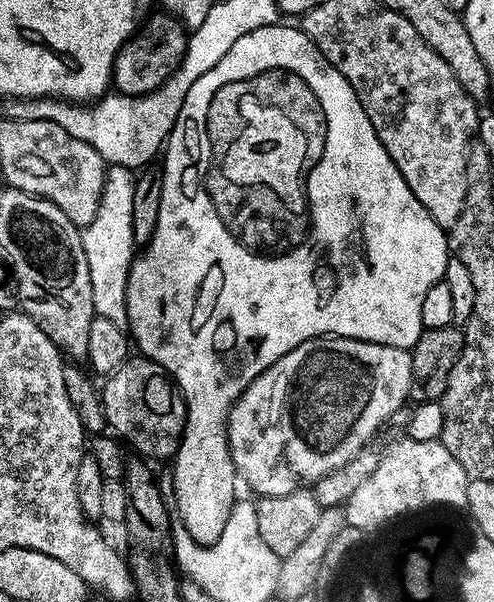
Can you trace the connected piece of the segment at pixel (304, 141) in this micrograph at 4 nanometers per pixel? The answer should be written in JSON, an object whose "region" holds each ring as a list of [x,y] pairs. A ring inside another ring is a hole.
{"region":[[[284,26],[254,29],[254,33],[238,37],[230,53],[226,53],[226,57],[222,57],[222,61],[218,61],[218,65],[214,65],[210,73],[202,73],[202,77],[198,77],[198,81],[190,85],[190,93],[186,93],[186,101],[182,101],[178,121],[172,134],[168,136],[166,150],[162,155],[164,180],[158,225],[154,229],[152,240],[133,258],[128,278],[127,330],[130,332],[131,342],[135,350],[136,347],[140,350],[137,352],[143,358],[158,364],[160,370],[176,384],[180,394],[186,397],[184,436],[180,439],[180,448],[171,460],[172,483],[176,489],[176,505],[184,521],[183,530],[190,533],[193,542],[205,545],[216,543],[222,537],[222,531],[230,521],[232,506],[238,501],[238,476],[232,460],[232,446],[227,440],[228,414],[241,393],[263,371],[270,369],[274,361],[286,357],[290,349],[311,339],[361,339],[411,349],[424,330],[422,301],[428,290],[443,280],[450,258],[445,228],[437,225],[422,201],[418,201],[418,197],[410,193],[410,185],[406,185],[390,153],[386,153],[382,141],[378,141],[378,133],[374,133],[374,125],[370,125],[370,117],[366,117],[350,81],[346,81],[346,77],[342,77],[342,73],[338,73],[338,69],[334,69],[334,65],[330,65],[326,57],[322,57],[314,41],[310,41],[310,37],[306,37],[299,26]]]}

